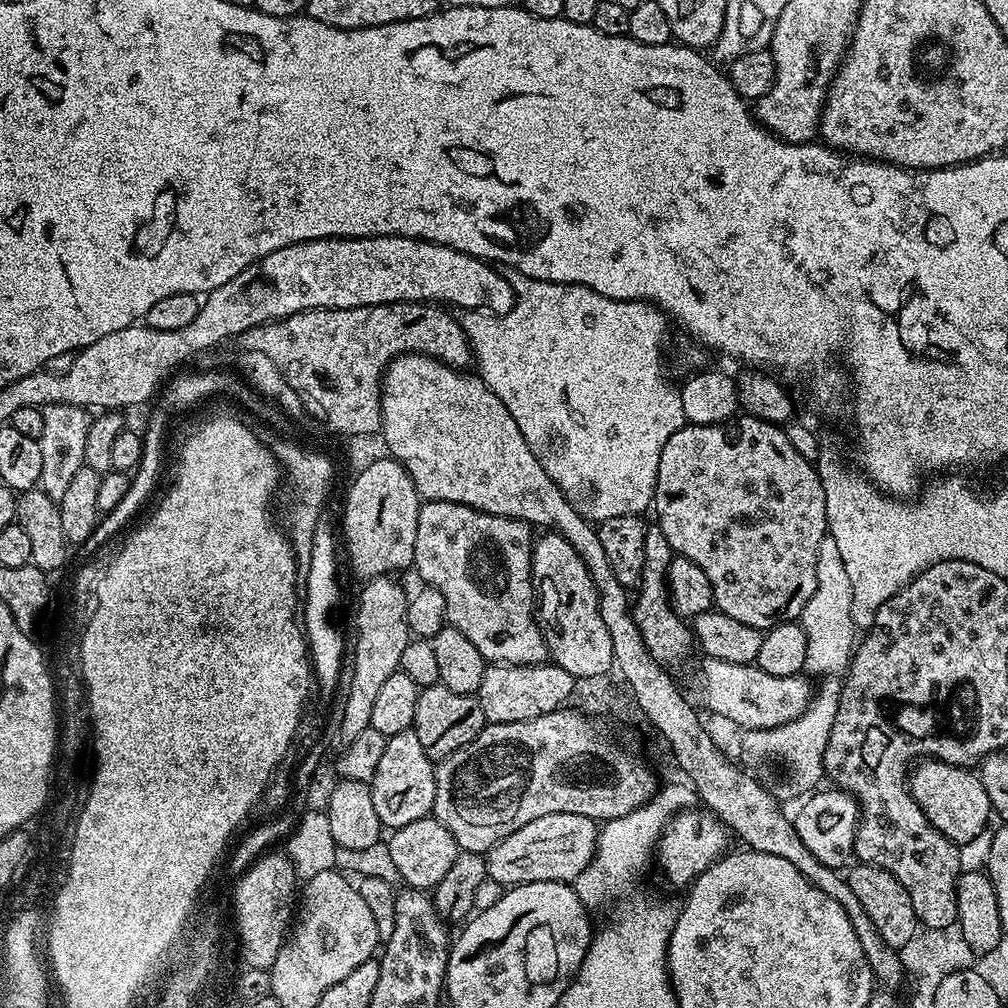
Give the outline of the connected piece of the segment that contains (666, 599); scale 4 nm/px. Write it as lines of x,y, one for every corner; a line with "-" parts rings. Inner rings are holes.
658,526
649,527
644,547
644,569
640,575
638,591
634,596
634,607
631,609
632,617
636,620
642,636
642,642
646,644
652,657
665,666
672,666
675,660
686,659
688,651
694,648
693,633
680,613
672,607
672,598
666,583
668,567
673,555
670,542
666,542
666,534
662,534

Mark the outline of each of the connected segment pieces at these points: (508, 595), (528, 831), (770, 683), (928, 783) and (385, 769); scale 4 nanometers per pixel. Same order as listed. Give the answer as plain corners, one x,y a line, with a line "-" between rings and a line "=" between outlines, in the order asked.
430,500
420,505
418,514
418,538
414,542
414,572
421,576
423,583
430,588
436,588
442,598
446,598
447,623
451,627
462,630
470,642
482,654
485,662
492,664
543,664
549,659
548,644
544,641
544,629
540,626
537,609
534,607
534,589
532,586
532,546
534,543
533,525
524,523
523,520
511,520
505,516
495,516
474,510
470,506
462,506
454,502
=
542,814
542,818
534,818
534,822
526,822
522,830
514,830
502,842
498,842
486,853
488,865
487,879
505,886
529,884
530,882
575,882
578,874
590,866
596,857
597,821
582,814
=
705,659
704,704
716,716
737,724
740,730
777,728
804,713
810,699
810,688
803,675
778,678
766,674
755,664
731,664
=
928,758
915,765
910,776
910,791
922,814
926,814
928,821
957,846
965,846
971,840
978,839
988,819
994,816
986,786
980,781
979,775
953,764
943,764
940,760
=
410,727
388,737
386,751
378,762
378,770
370,781
374,810
385,829
395,830
429,815
436,793
436,764
422,750
415,728

